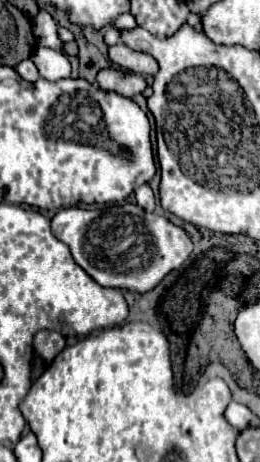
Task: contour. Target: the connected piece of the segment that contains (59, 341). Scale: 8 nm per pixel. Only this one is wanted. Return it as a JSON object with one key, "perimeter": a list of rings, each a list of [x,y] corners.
{"perimeter":[[[39,330],[35,334],[35,344],[33,344],[35,352],[41,358],[55,358],[63,348],[65,348],[65,338],[59,332],[51,332],[51,330]]]}

